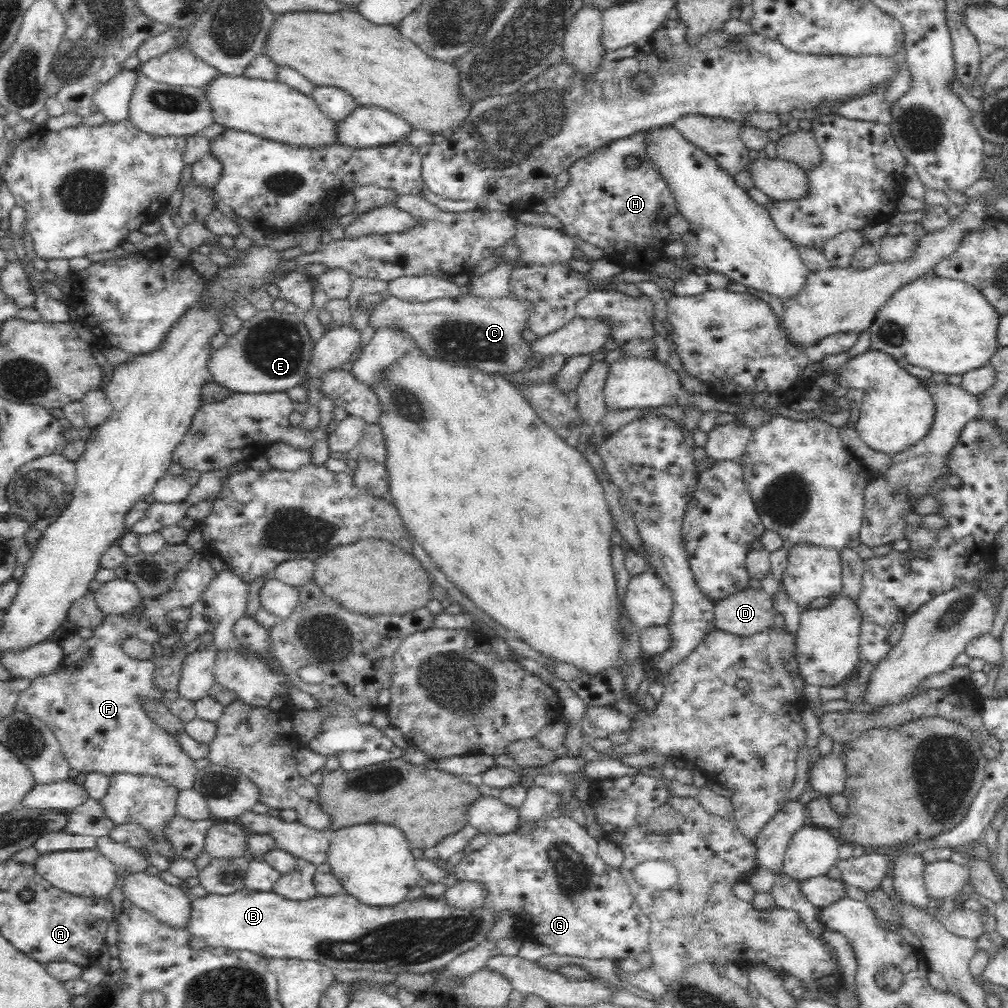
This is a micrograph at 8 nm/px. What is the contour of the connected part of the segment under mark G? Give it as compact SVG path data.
M562 815L560 818L546 817L536 822L532 832L523 834L519 832L504 834L504 835L489 835L489 842L481 850L475 851L472 854L466 854L462 857L462 860L458 862L453 868L452 873L457 882L478 882L484 885L486 889L486 898L482 902L482 906L493 911L497 915L498 921L500 916L504 913L516 918L515 924L517 941L521 943L532 942L550 947L556 954L562 954L566 956L577 956L580 958L593 958L594 960L602 960L602 958L608 958L614 962L619 960L635 957L637 954L645 952L650 946L650 927L651 920L642 912L638 906L629 886L624 879L624 876L620 873L619 868L613 868L605 864L598 854L597 840L590 837L587 834L587 830L584 830L582 826L578 826L570 815Z

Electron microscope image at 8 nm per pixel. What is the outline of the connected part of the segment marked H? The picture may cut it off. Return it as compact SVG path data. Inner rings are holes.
M642 130L628 138L609 142L608 145L586 154L585 157L578 158L566 169L569 176L568 184L544 202L546 212L558 219L562 224L560 230L570 238L574 238L577 242L590 242L601 248L605 258L618 262L622 270L630 269L638 272L650 270L656 262L663 259L665 240L672 233L669 229L669 218L679 212L671 188L644 150L647 146L646 138L647 131ZM625 156L639 156L641 160L639 167L634 170L628 169L624 164Z

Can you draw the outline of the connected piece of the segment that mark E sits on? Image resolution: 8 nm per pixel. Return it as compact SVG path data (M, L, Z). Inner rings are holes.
M273 308L258 311L222 348L212 351L207 363L212 381L241 394L278 393L296 387L315 346L302 319L301 313L281 313Z

